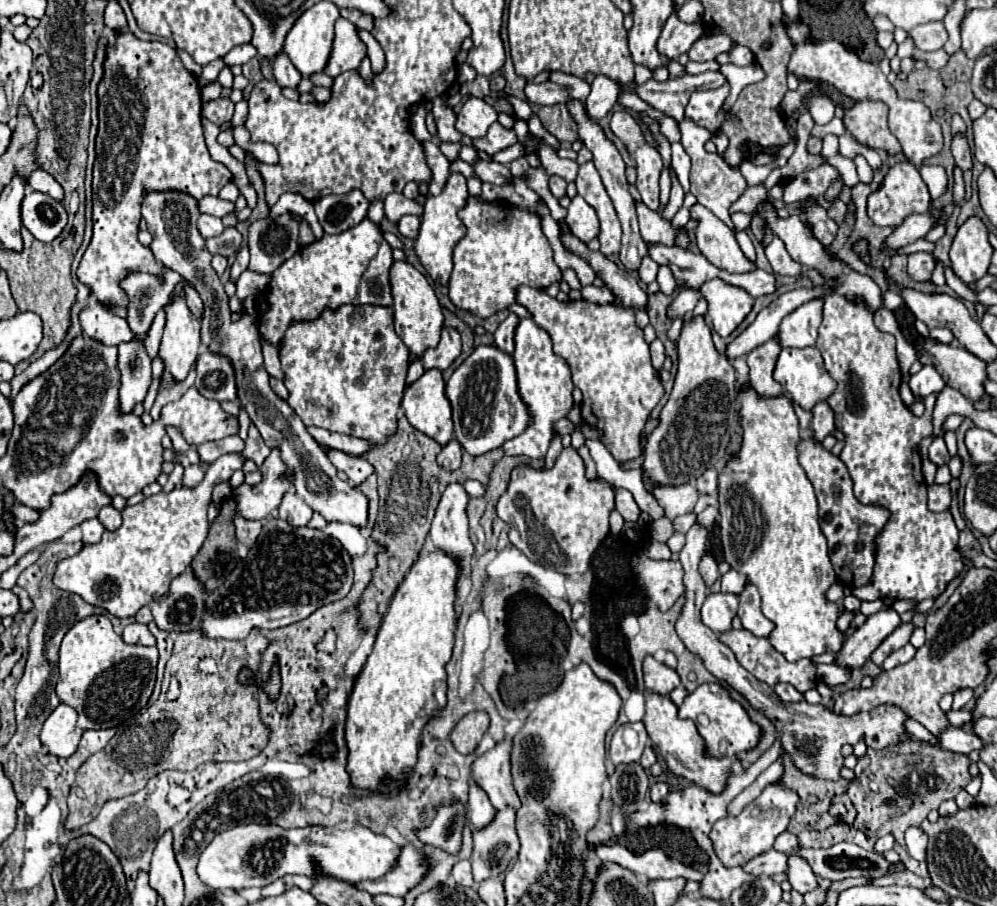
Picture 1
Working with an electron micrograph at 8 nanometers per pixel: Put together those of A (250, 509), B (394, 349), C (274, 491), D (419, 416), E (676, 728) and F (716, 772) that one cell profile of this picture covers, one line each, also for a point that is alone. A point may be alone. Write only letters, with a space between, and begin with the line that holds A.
A C
B
D
E F

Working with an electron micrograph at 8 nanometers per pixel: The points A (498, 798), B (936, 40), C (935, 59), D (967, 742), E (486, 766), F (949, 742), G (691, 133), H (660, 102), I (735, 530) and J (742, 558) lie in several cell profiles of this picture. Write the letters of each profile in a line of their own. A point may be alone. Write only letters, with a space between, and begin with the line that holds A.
A E
B
C
D F
G
H
I J

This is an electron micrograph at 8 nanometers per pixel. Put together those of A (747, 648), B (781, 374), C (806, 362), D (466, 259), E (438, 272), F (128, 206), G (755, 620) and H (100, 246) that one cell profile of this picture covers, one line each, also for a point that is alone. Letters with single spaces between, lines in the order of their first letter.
A
B C
D
E
F H
G

